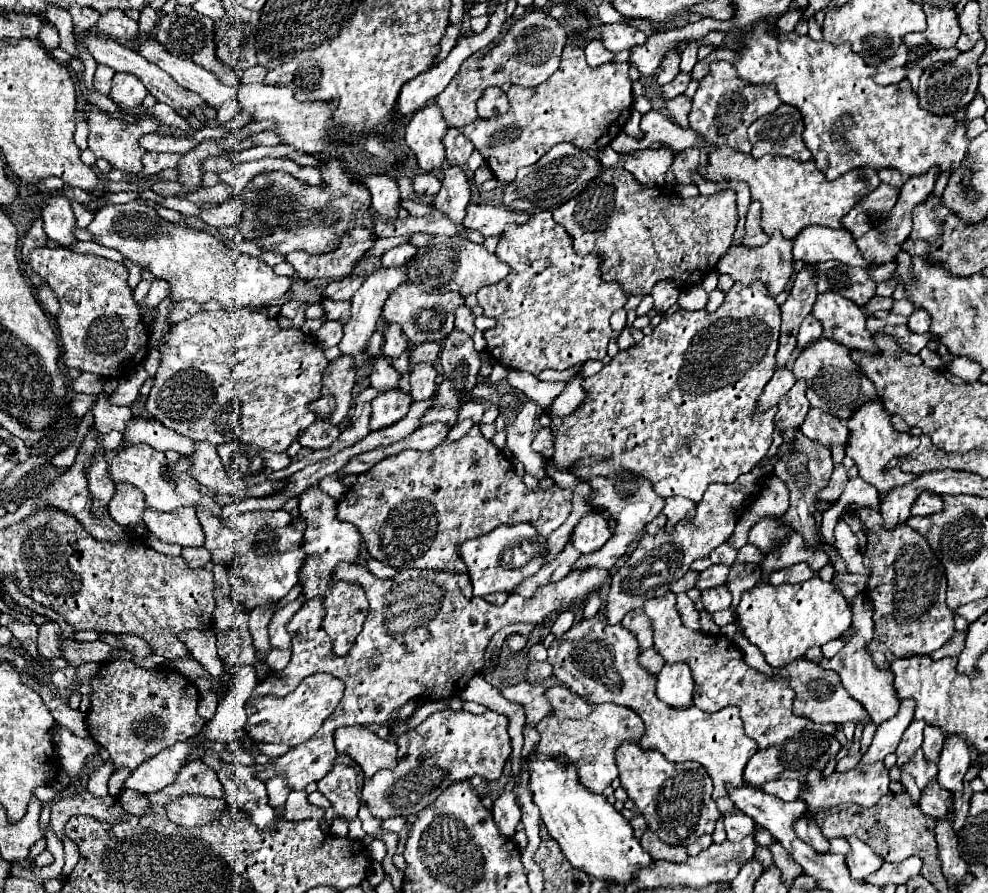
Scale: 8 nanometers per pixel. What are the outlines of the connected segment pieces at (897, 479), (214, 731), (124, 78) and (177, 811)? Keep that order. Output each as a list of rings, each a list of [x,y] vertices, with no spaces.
[[[869,402],[869,406],[861,406],[861,410],[857,410],[853,418],[849,418],[847,426],[851,434],[849,442],[845,444],[845,454],[851,456],[853,462],[857,464],[859,476],[869,484],[873,484],[879,490],[879,494],[887,494],[891,488],[903,486],[905,482],[911,482],[915,478],[915,474],[905,474],[903,470],[899,470],[899,466],[891,470],[885,468],[893,458],[913,452],[919,446],[919,438],[907,432],[897,432],[891,424],[891,416],[885,412],[881,402]]]
[[[241,664],[235,684],[229,688],[227,696],[217,706],[215,718],[207,722],[207,726],[203,728],[207,740],[219,740],[227,744],[233,742],[235,738],[249,738],[245,736],[241,726],[247,722],[245,702],[255,686],[257,686],[255,668],[249,664]]]
[[[117,72],[115,78],[113,78],[113,88],[111,88],[111,94],[109,98],[123,106],[123,108],[137,108],[141,106],[143,98],[147,96],[147,88],[143,86],[143,82],[129,74],[129,72]]]
[[[187,796],[187,798],[173,798],[167,804],[167,816],[171,822],[179,826],[201,826],[219,818],[225,810],[225,800],[221,798],[203,798],[203,796]]]

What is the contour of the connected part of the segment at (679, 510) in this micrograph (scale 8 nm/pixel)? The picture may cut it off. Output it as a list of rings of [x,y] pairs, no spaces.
[[[667,498],[663,506],[663,514],[667,516],[667,532],[675,530],[675,524],[681,522],[683,518],[693,518],[695,504],[685,498]]]

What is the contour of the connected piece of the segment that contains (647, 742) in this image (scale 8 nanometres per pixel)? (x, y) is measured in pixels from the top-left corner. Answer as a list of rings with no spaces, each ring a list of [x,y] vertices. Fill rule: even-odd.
[[[593,616],[589,620],[575,622],[549,646],[547,660],[553,664],[553,674],[589,704],[613,702],[635,710],[645,722],[645,734],[639,742],[643,750],[659,750],[673,762],[699,762],[707,768],[715,784],[713,800],[719,812],[727,814],[735,808],[727,796],[725,786],[745,784],[745,764],[757,752],[757,742],[753,742],[743,732],[737,706],[727,706],[713,714],[703,712],[697,706],[689,706],[689,710],[673,710],[671,706],[665,706],[655,694],[657,676],[639,664],[639,642],[635,634],[625,630],[621,624],[611,626],[605,622],[605,616]]]

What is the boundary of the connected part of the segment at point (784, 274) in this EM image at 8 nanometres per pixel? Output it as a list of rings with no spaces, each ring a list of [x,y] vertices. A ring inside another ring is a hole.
[[[779,232],[771,236],[771,240],[765,246],[759,248],[729,248],[727,254],[719,260],[717,270],[721,274],[729,274],[735,282],[741,282],[743,286],[751,286],[753,282],[761,282],[769,288],[769,296],[777,298],[787,288],[787,282],[793,274],[793,256],[791,256],[791,242],[787,238],[781,238]]]

